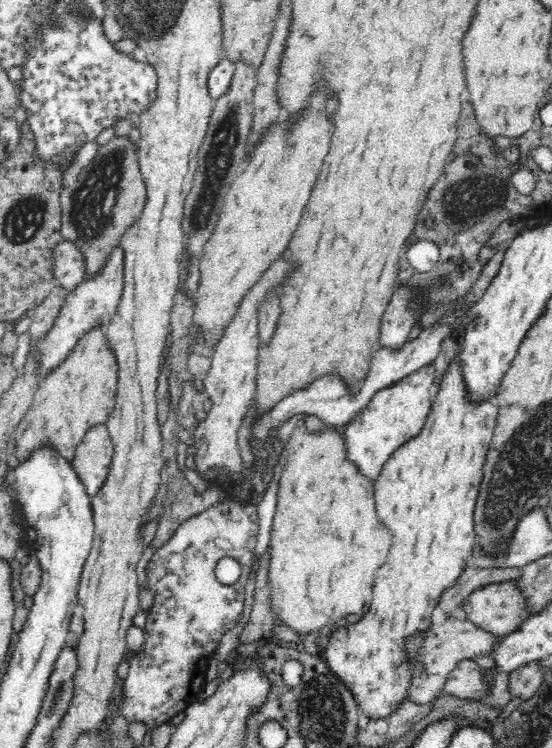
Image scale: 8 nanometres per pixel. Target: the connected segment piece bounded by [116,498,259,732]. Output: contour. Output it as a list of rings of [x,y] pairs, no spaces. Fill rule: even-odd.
[[[228,498],[216,502],[202,512],[185,520],[166,544],[153,554],[149,564],[149,580],[155,590],[154,604],[147,612],[143,628],[144,642],[134,656],[129,659],[130,671],[124,680],[122,694],[118,698],[118,714],[126,718],[128,724],[144,722],[148,732],[172,720],[197,702],[202,692],[208,660],[218,647],[222,635],[234,627],[234,620],[244,610],[244,587],[254,560],[255,544],[259,533],[257,504],[245,504],[243,500]],[[230,557],[240,563],[240,578],[234,584],[223,584],[215,576],[218,561]]]

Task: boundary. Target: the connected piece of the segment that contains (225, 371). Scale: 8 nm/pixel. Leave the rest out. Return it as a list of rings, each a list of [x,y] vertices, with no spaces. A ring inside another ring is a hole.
[[[279,258],[269,266],[253,289],[242,299],[236,316],[225,328],[223,337],[214,346],[212,357],[209,358],[210,368],[206,370],[202,378],[203,386],[209,396],[206,418],[202,422],[194,423],[194,428],[190,428],[189,431],[194,440],[193,445],[196,447],[195,471],[208,483],[216,480],[218,476],[238,472],[243,466],[240,448],[238,448],[238,430],[242,426],[242,420],[248,414],[248,404],[256,388],[256,358],[259,340],[256,306],[258,306],[258,300],[265,295],[264,290],[268,288],[268,284],[272,282],[280,284],[282,274],[286,272],[288,272],[288,266]]]

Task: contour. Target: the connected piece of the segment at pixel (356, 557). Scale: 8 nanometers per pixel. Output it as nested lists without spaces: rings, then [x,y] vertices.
[[[297,426],[290,436],[290,442],[285,444],[285,450],[286,452],[281,456],[283,464],[276,482],[276,486],[278,486],[278,492],[276,492],[278,504],[276,504],[271,524],[267,553],[268,574],[266,576],[266,586],[268,587],[268,605],[270,605],[270,612],[276,614],[276,618],[284,620],[286,626],[289,626],[299,636],[303,637],[312,634],[312,632],[321,632],[326,638],[330,632],[337,630],[334,628],[336,624],[340,624],[340,622],[346,622],[345,626],[352,624],[352,622],[348,622],[348,616],[354,621],[364,615],[364,604],[371,602],[373,597],[374,572],[386,562],[386,554],[390,550],[390,534],[386,532],[386,528],[382,528],[382,524],[376,518],[374,498],[372,498],[372,492],[374,492],[372,484],[366,484],[366,480],[362,480],[362,476],[358,476],[358,472],[354,472],[352,464],[348,464],[344,460],[344,456],[342,456],[342,438],[332,427],[327,426],[318,432],[308,433],[304,426]]]

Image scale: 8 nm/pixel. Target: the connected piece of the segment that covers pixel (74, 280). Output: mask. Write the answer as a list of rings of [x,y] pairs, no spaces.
[[[58,240],[54,245],[51,249],[52,275],[59,286],[71,292],[83,281],[83,257],[70,241]]]

